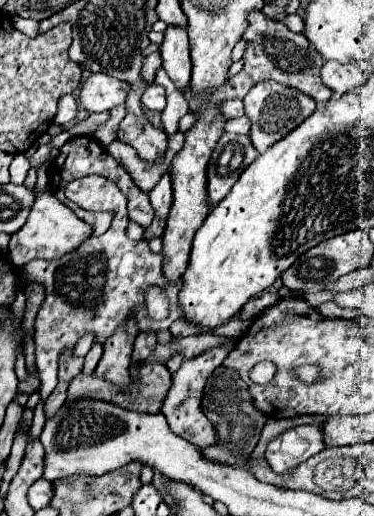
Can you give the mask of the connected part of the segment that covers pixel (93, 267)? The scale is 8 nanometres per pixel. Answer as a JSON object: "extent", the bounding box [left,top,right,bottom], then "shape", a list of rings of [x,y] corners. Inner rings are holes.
{"extent":[24,175,182,401],"shape":[[[89,175],[74,179],[66,185],[66,197],[86,211],[112,211],[112,227],[100,235],[88,239],[76,251],[64,255],[56,261],[30,261],[24,271],[30,283],[40,283],[46,289],[46,299],[38,311],[34,323],[34,343],[36,343],[36,367],[42,379],[40,399],[46,401],[56,387],[58,355],[66,347],[74,347],[76,341],[86,333],[94,331],[96,341],[104,343],[112,331],[126,321],[130,313],[138,313],[136,319],[140,329],[166,329],[178,315],[178,291],[182,281],[170,283],[162,271],[162,255],[152,253],[146,241],[130,241],[126,237],[128,211],[122,191],[101,175]],[[146,287],[164,287],[168,295],[168,317],[164,321],[150,321],[144,307]]]}

